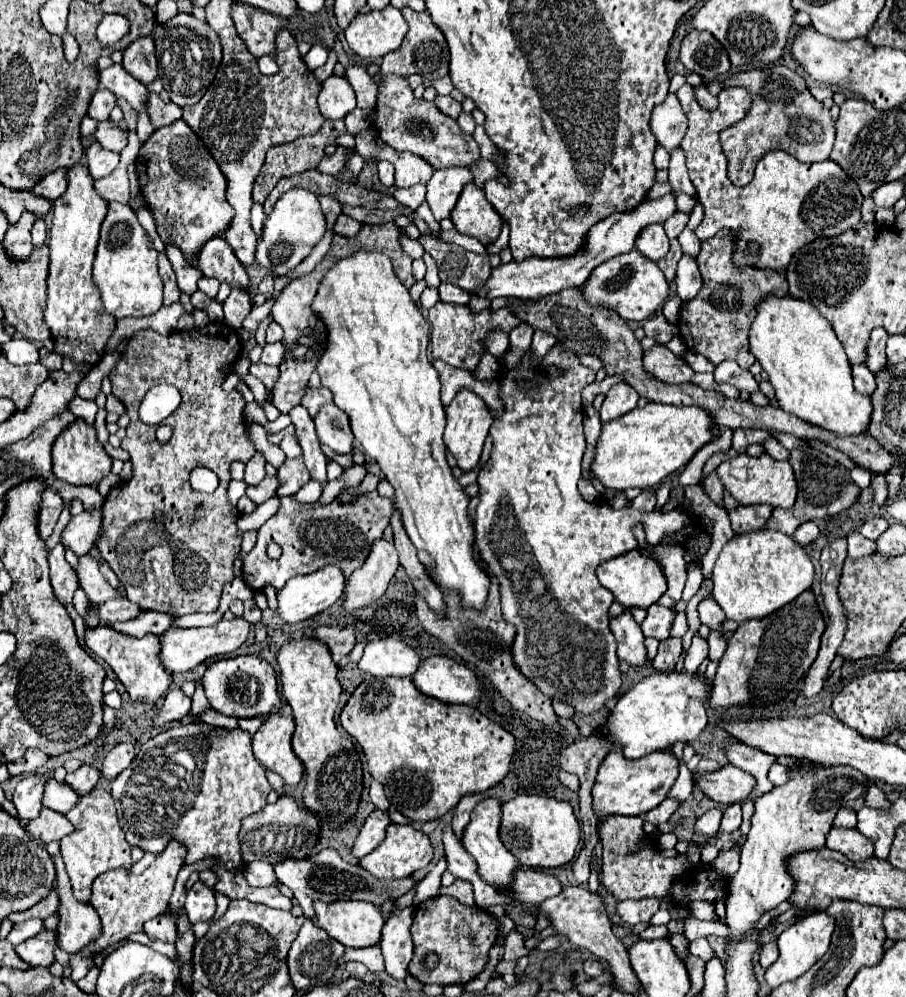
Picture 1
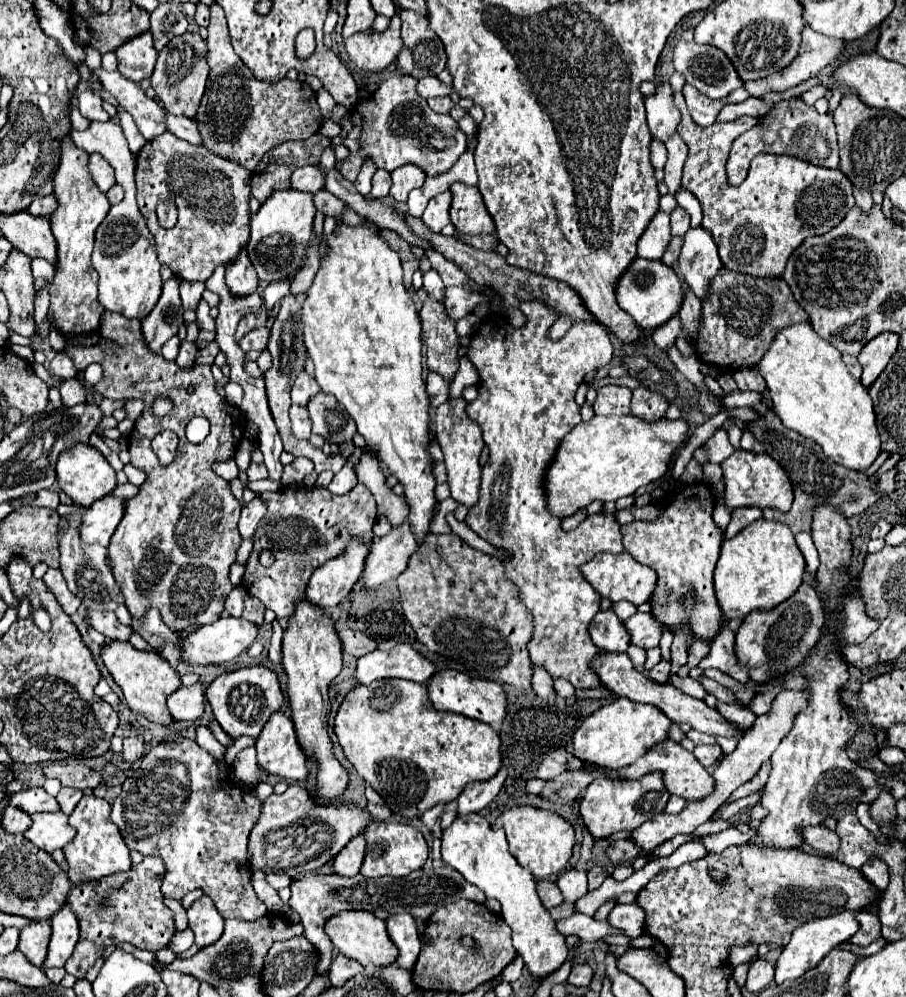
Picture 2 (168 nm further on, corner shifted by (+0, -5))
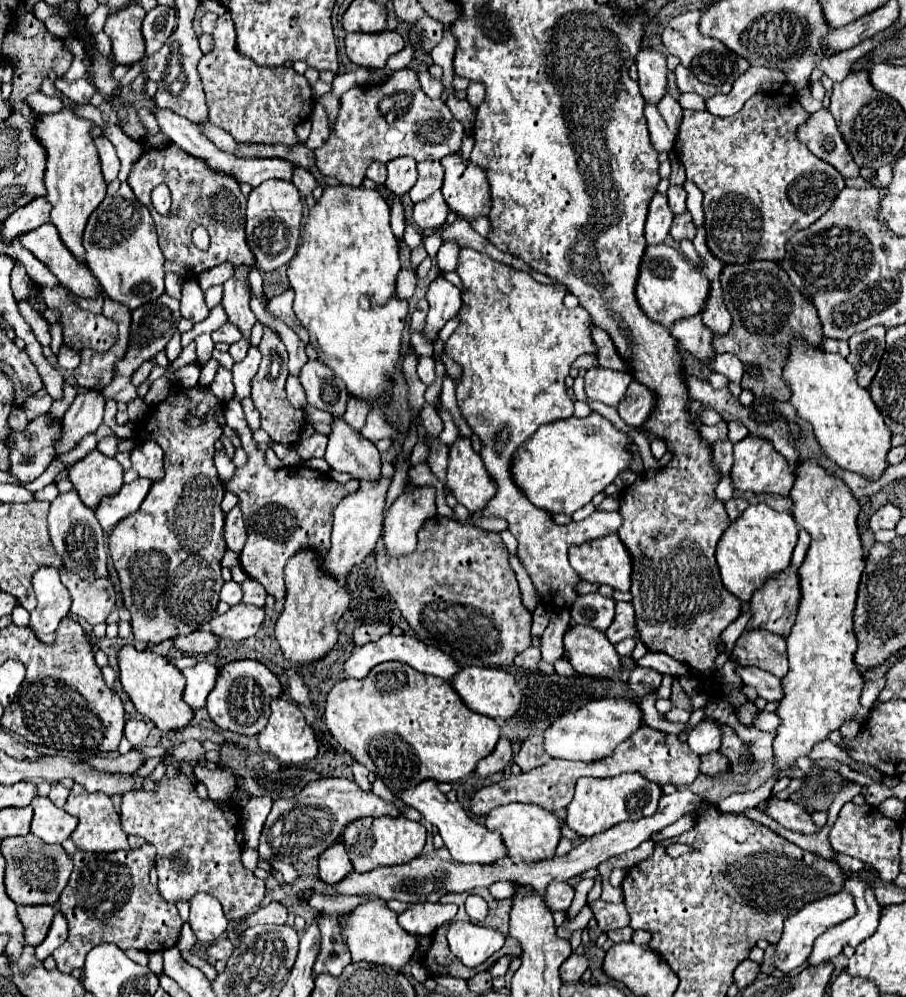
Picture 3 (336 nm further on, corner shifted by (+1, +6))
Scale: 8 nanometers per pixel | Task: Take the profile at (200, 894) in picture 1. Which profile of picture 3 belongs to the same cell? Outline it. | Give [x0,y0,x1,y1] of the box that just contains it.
[189,894,229,944]

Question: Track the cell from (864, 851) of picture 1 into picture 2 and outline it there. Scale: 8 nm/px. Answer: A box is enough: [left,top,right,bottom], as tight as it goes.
[798,825,838,853]

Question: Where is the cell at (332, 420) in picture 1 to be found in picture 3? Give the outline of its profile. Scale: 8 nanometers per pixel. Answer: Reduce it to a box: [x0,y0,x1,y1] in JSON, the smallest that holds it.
[299,360,347,416]

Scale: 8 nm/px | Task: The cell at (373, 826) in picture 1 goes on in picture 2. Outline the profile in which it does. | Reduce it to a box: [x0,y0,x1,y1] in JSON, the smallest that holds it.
[332,835,364,877]

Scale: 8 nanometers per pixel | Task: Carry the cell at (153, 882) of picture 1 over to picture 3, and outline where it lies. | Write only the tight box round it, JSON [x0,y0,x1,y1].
[53,844,183,974]

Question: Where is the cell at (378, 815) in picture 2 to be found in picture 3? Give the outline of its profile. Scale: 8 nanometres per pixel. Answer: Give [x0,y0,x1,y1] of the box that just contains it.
[353,762,371,790]

